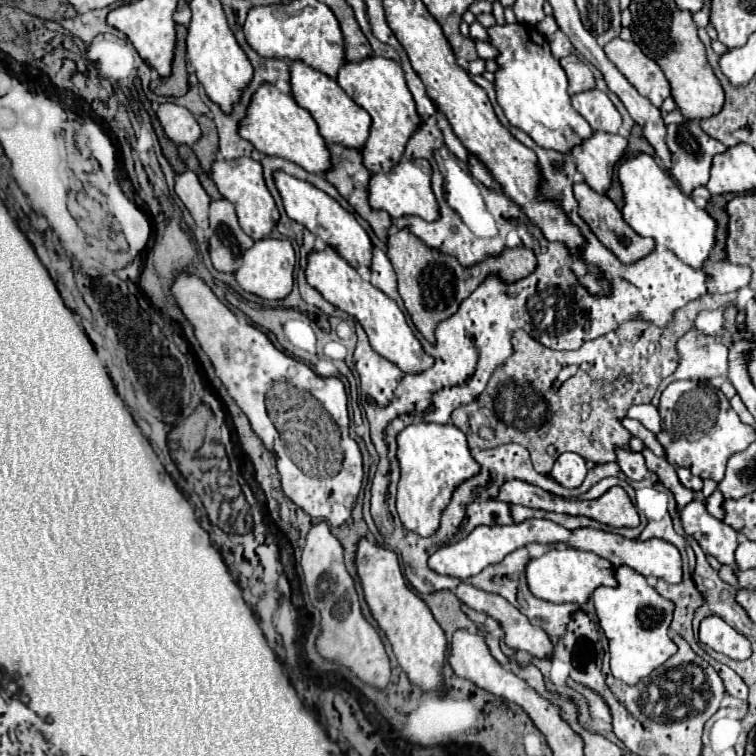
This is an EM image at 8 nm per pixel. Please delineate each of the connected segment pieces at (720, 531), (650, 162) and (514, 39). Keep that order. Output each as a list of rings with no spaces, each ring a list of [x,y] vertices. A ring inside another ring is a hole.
[[[691,501],[681,509],[681,525],[705,553],[713,555],[719,563],[735,565],[733,553],[737,549],[737,533],[723,521],[711,517],[701,501]]]
[[[647,153],[623,159],[619,163],[617,177],[623,189],[621,215],[625,223],[629,223],[641,237],[651,237],[671,249],[687,265],[701,267],[715,243],[715,221],[707,215],[707,211],[699,209],[691,199],[687,199],[671,175],[663,171]]]
[[[521,23],[493,25],[485,29],[489,43],[499,51],[495,57],[495,93],[509,123],[525,131],[537,145],[555,151],[571,151],[573,145],[587,139],[593,129],[571,107],[567,93],[567,75],[547,47],[547,39],[535,29]]]

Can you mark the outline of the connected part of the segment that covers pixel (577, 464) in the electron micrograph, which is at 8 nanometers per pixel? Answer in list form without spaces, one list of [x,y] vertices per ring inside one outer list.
[[[561,453],[549,475],[563,487],[579,487],[587,475],[587,463],[579,453]]]

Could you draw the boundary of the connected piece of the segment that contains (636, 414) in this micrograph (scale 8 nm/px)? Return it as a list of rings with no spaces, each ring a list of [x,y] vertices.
[[[647,403],[647,405],[633,405],[629,411],[627,411],[627,415],[629,417],[633,417],[633,419],[637,419],[637,421],[641,421],[641,425],[645,425],[649,431],[653,431],[653,433],[657,433],[661,427],[661,419],[659,419],[659,413],[657,413],[657,409],[651,405],[651,403]]]

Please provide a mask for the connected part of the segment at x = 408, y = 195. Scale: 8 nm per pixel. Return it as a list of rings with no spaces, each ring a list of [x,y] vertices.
[[[403,159],[389,173],[371,175],[367,191],[371,207],[387,211],[393,219],[405,215],[419,215],[425,221],[435,221],[439,217],[439,207],[431,191],[431,165],[425,159]]]

